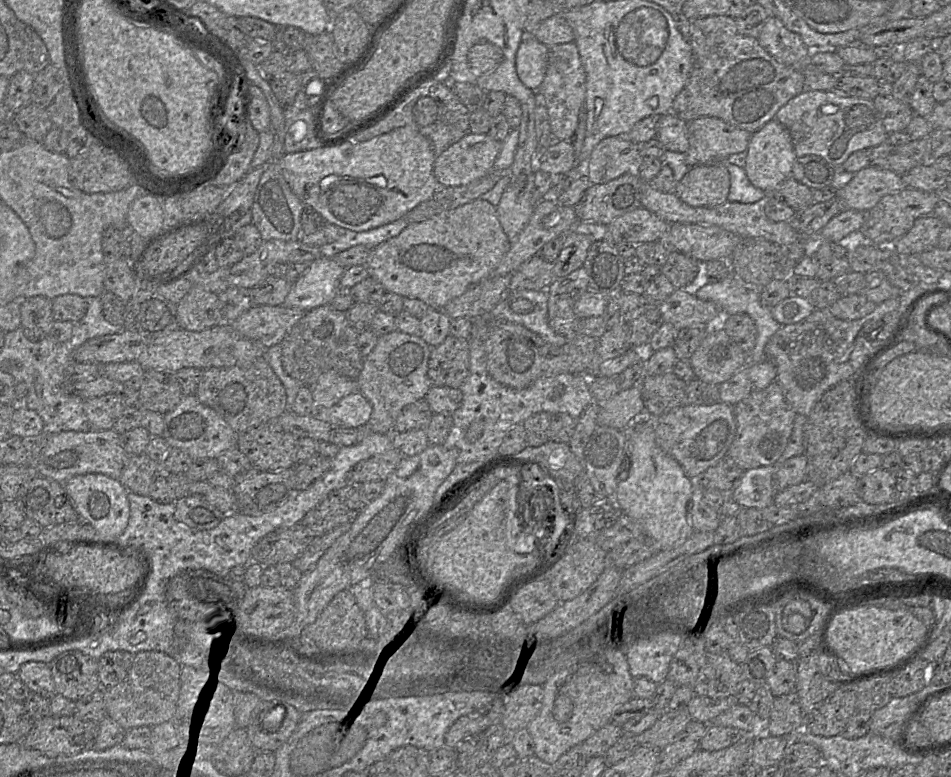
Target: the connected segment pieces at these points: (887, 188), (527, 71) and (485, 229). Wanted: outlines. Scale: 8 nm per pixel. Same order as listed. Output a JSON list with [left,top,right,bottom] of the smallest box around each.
[[836,165,906,212],[516,36,549,91],[366,198,511,309]]

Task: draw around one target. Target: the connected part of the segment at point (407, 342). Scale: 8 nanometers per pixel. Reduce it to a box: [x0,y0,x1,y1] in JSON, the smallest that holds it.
[356,330,432,433]

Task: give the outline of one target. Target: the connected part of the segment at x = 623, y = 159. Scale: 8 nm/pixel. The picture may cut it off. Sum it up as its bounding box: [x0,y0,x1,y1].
[585,136,641,184]

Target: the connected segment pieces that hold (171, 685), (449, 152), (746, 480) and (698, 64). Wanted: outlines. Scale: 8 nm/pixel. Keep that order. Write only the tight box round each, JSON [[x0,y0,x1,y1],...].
[[104,651,182,730],[433,133,502,187],[732,465,776,510],[671,15,805,133]]

